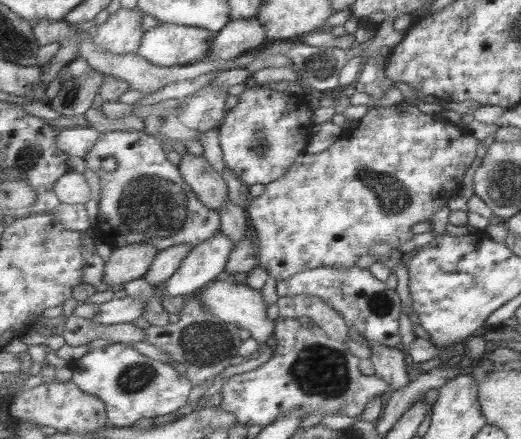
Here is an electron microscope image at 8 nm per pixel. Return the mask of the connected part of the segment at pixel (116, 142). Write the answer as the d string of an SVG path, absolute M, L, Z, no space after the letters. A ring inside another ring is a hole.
M114 130L111 132L103 132L102 140L99 141L96 148L91 151L91 154L86 158L86 161L88 162L88 167L98 175L102 185L100 214L96 224L98 225L98 228L101 230L102 241L106 242L109 246L111 246L113 250L116 248L125 247L127 245L139 243L151 243L151 245L159 247L159 249L161 249L161 252L165 249L173 247L173 245L181 245L187 243L189 243L189 245L193 245L193 247L196 248L198 245L201 245L202 243L205 243L205 241L215 237L215 233L219 233L222 231L222 214L220 212L217 212L216 210L210 209L210 207L202 201L200 196L194 191L194 187L186 181L186 178L183 176L180 167L175 165L175 163L173 163L173 161L169 159L168 151L164 143L161 142L157 137L152 137L146 130ZM109 157L116 158L119 164L119 167L117 167L117 169L115 169L113 172L105 171L105 169L103 169L103 161L105 161L105 159Z

